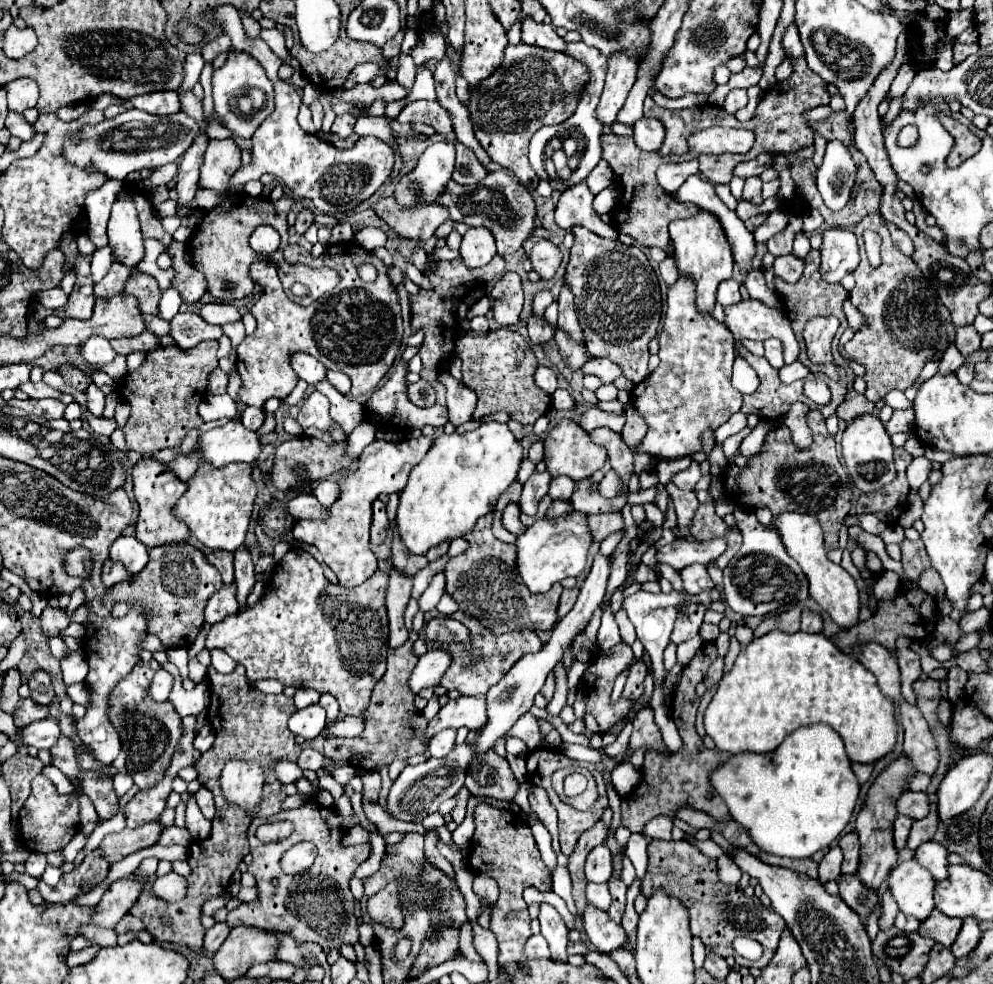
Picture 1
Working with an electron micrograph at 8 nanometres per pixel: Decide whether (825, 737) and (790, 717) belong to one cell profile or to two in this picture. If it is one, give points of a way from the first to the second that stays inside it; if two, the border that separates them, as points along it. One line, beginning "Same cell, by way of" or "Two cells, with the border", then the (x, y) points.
Two cells, with the border (733, 756), (737, 754), (771, 753), (796, 729), (825, 723), (842, 736), (846, 753), (850, 761), (853, 762)

